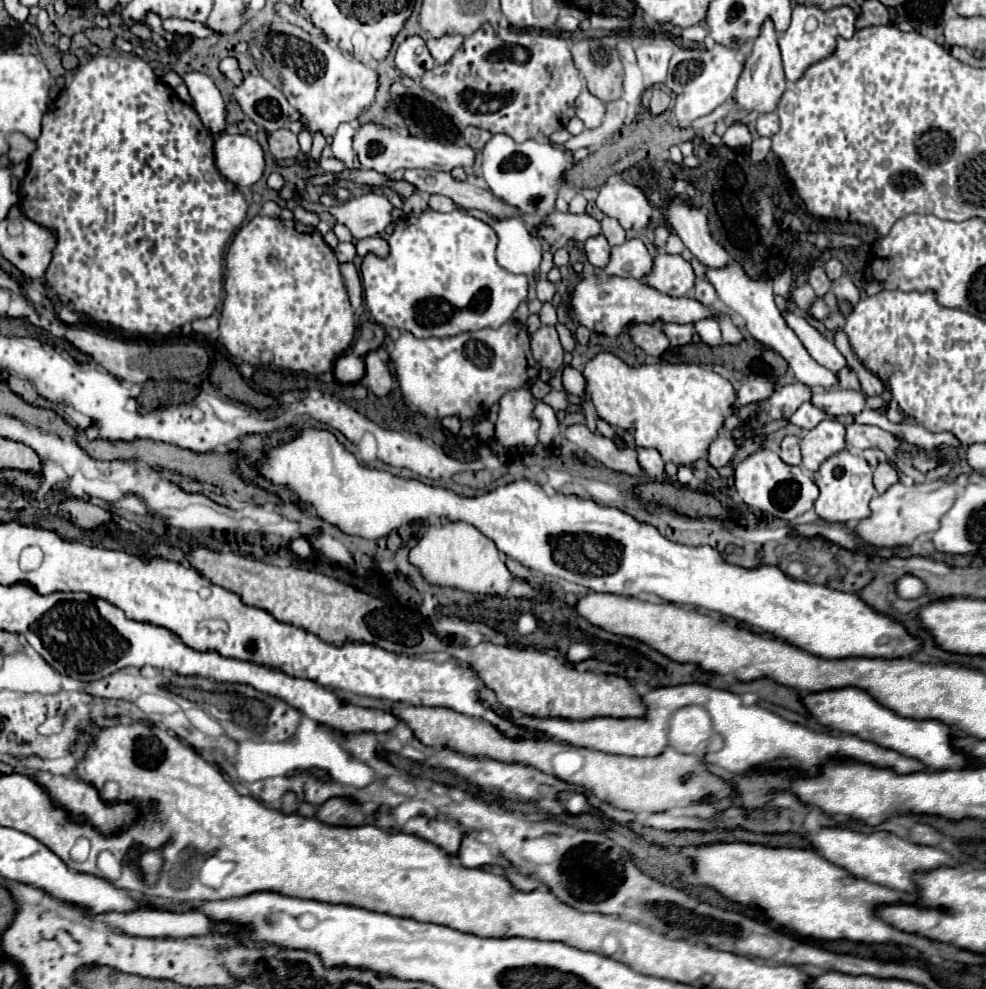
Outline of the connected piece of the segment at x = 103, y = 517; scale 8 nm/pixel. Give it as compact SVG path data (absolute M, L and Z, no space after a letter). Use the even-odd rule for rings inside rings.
M69 497L69 499L63 499L61 507L63 511L69 511L69 517L75 525L83 527L83 529L95 529L99 523L103 521L109 521L109 511L99 507L99 505L93 505L93 503L87 503L79 497Z

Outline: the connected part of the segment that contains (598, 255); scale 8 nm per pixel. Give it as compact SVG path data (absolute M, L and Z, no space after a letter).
M603 235L589 239L585 243L585 251L587 251L587 259L597 267L603 269L609 263L609 253L611 253L611 245L607 243L607 239Z

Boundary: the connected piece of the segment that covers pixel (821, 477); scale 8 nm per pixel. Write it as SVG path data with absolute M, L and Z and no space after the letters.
M847 449L839 451L839 455L831 455L831 459L825 459L813 475L815 485L819 487L819 499L815 501L815 513L829 521L829 523L847 523L851 519L865 519L871 515L869 511L869 501L877 495L873 487L873 469L869 463L861 457L855 455Z

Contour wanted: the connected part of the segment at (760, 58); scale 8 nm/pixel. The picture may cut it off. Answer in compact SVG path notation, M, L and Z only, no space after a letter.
M765 21L761 35L755 39L753 49L749 57L745 59L743 73L737 81L735 89L735 105L739 111L751 111L751 113L771 113L777 109L781 97L785 93L785 75L783 75L783 65L781 65L781 55L777 47L777 33L773 29L771 21Z

